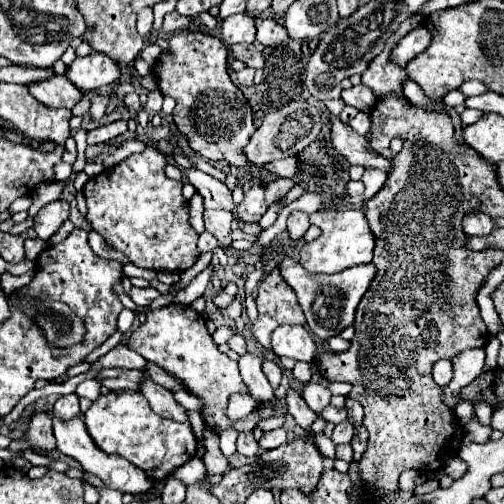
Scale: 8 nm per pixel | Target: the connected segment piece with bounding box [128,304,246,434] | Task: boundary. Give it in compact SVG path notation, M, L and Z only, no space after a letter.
M170 304L166 308L148 312L146 316L146 324L140 324L128 338L128 348L144 354L146 360L158 364L168 374L178 378L188 388L188 392L202 398L204 422L210 430L220 434L224 428L230 426L230 420L226 418L230 394L246 392L246 386L238 372L238 364L218 350L218 344L212 340L204 318L192 306Z

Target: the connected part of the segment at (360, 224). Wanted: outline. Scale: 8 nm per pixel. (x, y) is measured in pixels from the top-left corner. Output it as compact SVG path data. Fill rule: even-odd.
M326 208L326 210L314 212L310 216L310 222L316 224L322 230L322 234L314 242L308 242L300 248L300 264L308 272L334 274L334 272L346 270L356 264L372 262L372 250L374 250L376 242L374 242L374 234L372 234L362 210L358 210L358 208L348 208L348 210Z

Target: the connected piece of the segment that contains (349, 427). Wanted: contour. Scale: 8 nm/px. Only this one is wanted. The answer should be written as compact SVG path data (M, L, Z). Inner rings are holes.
M344 421L336 424L331 436L332 442L337 444L342 444L350 442L354 436L354 426L349 421Z

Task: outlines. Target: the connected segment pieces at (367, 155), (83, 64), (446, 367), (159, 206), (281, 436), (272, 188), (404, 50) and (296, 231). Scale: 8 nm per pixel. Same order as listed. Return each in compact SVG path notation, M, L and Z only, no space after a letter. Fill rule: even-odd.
M330 114L330 122L332 122L332 144L342 156L348 158L350 164L358 164L364 168L378 168L384 170L386 174L388 170L392 170L392 160L374 154L372 148L368 146L368 140L356 134L348 124L340 122L338 116Z
M92 52L90 56L76 58L66 70L66 78L78 90L84 92L96 92L102 86L108 86L114 80L118 80L118 76L120 76L118 64L100 52Z
M442 358L434 364L432 376L439 386L446 386L452 380L452 358Z
M148 146L140 154L132 154L124 162L116 164L114 168L102 172L96 178L90 178L84 184L84 198L86 198L86 220L90 222L92 230L96 230L110 248L128 256L134 266L152 268L152 270L168 270L168 272L184 272L198 260L198 232L190 226L190 204L182 196L182 182L170 180L164 174L168 164L168 156L154 146Z
M284 428L264 432L264 436L258 440L260 448L264 448L264 450L272 450L272 448L276 448L276 446L282 446L284 442L286 442L286 432L284 432Z
M276 178L276 180L268 182L266 184L266 202L272 204L272 202L284 198L292 186L294 186L294 182L290 178Z
M416 28L412 30L410 34L406 34L398 44L396 48L392 50L392 62L396 62L396 66L400 68L406 68L406 64L416 58L418 54L422 54L426 48L430 46L430 32L428 28Z
M292 212L288 216L288 232L290 232L290 238L294 238L294 240L302 238L308 228L310 228L310 222L308 222L308 216L304 212Z

